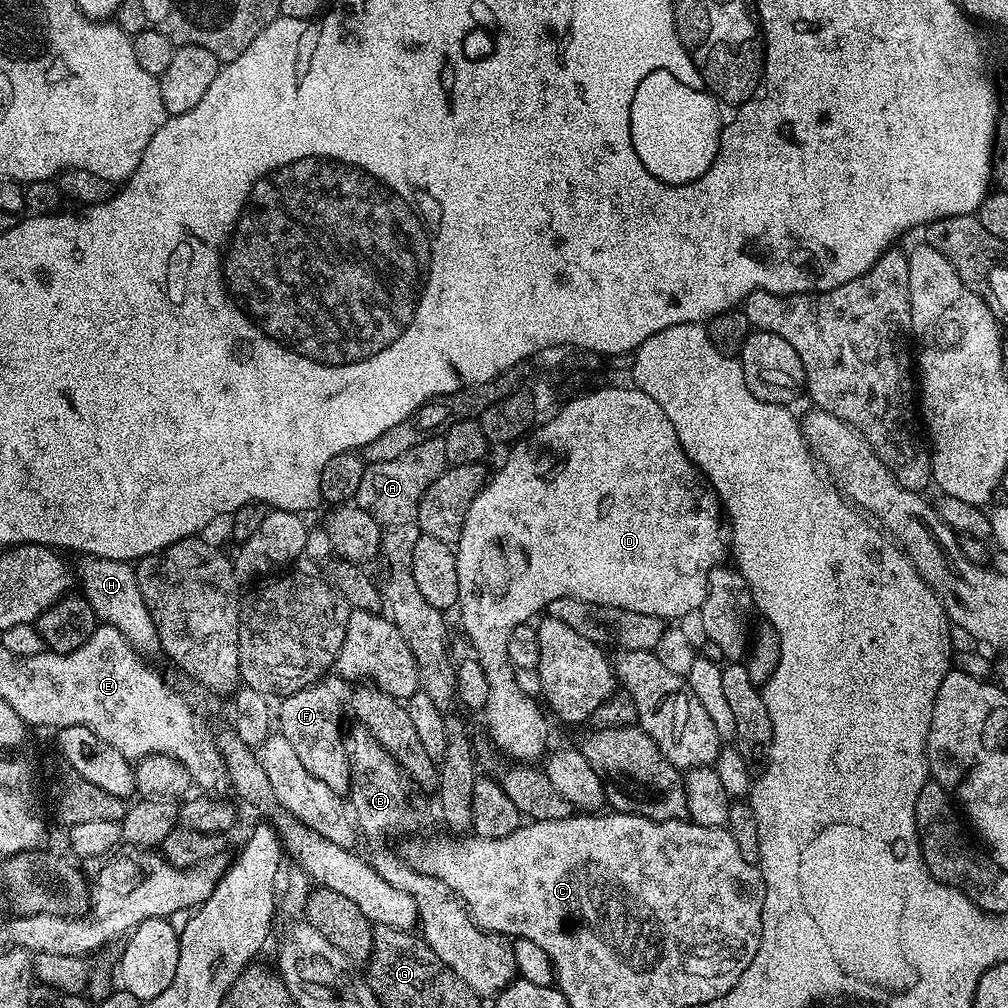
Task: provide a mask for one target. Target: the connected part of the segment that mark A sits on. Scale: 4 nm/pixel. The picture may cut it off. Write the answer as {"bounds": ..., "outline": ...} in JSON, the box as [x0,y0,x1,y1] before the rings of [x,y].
{"bounds":[355,439,457,714],"outline":[[[444,439],[423,440],[418,446],[406,450],[402,458],[393,458],[391,462],[368,464],[362,474],[362,486],[358,486],[358,494],[355,498],[355,503],[371,514],[380,527],[379,559],[384,560],[385,572],[384,584],[382,580],[382,600],[386,605],[387,615],[394,622],[394,626],[398,626],[402,638],[406,638],[406,646],[410,646],[410,654],[414,654],[421,689],[426,694],[430,694],[434,706],[438,706],[438,710],[445,714],[451,713],[452,704],[457,703],[456,664],[448,657],[448,624],[444,621],[445,613],[439,608],[430,606],[430,602],[426,602],[425,596],[418,591],[418,585],[414,582],[412,559],[414,542],[418,542],[418,538],[422,535],[418,526],[418,502],[422,502],[422,494],[426,494],[430,485],[449,467]]]}

